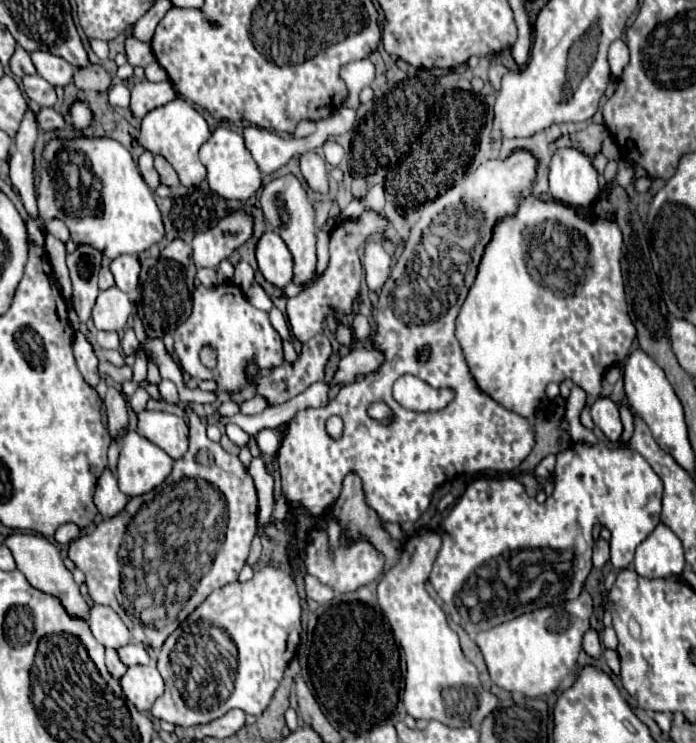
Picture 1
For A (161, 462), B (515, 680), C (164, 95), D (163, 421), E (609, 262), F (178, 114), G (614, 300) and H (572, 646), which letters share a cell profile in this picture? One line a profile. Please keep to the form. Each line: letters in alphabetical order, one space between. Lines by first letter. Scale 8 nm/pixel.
A
B H
C
D
E G
F

